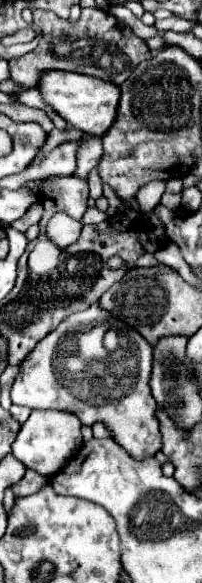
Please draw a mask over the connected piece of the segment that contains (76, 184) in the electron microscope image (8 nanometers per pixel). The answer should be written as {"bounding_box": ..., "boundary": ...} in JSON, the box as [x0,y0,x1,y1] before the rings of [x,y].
{"bounding_box":[37,174,88,240],"boundary":[[[73,174],[52,177],[52,181],[44,187],[38,199],[44,205],[44,215],[38,223],[40,233],[37,237],[42,240],[46,235],[46,224],[54,213],[62,211],[72,218],[81,217],[82,209],[84,215],[88,201],[88,181]]]}

